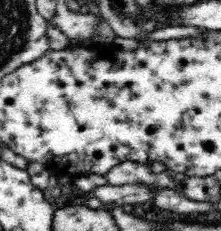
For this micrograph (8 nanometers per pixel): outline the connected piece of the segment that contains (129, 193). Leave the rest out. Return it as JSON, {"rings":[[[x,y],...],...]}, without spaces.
{"rings":[[[97,183],[93,190],[93,196],[100,202],[100,209],[111,211],[113,208],[129,207],[138,202],[151,202],[154,185],[137,186],[136,184],[113,185]]]}

